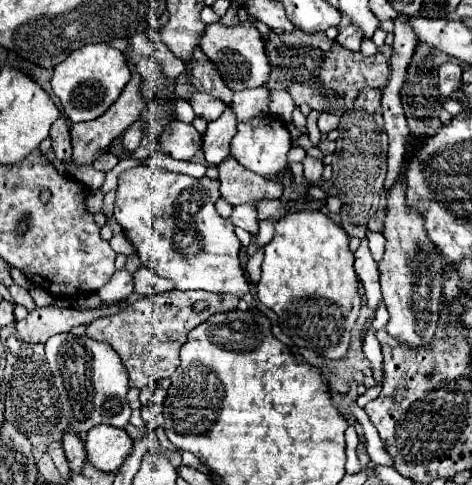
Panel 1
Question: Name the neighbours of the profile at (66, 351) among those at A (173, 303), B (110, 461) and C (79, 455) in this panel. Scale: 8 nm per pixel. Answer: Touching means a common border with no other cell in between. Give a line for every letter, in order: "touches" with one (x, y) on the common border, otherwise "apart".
A: touches (115, 352)
B: touches (103, 424)
C: touches (75, 431)

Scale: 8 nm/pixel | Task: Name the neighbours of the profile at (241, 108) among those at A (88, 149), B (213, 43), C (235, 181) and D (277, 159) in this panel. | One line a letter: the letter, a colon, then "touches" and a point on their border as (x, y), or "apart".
A: apart
B: touches (249, 87)
C: apart
D: touches (252, 118)

